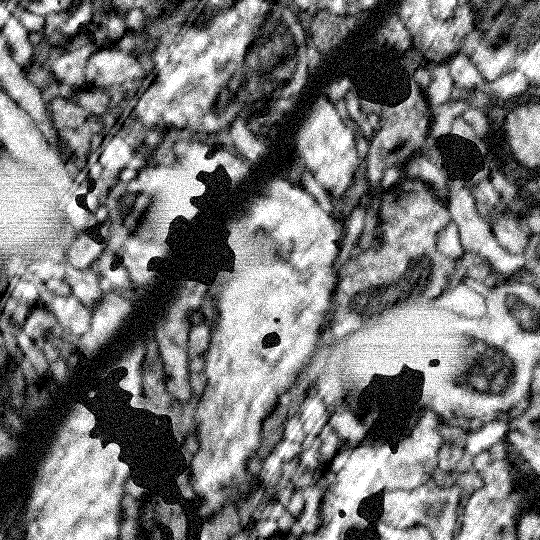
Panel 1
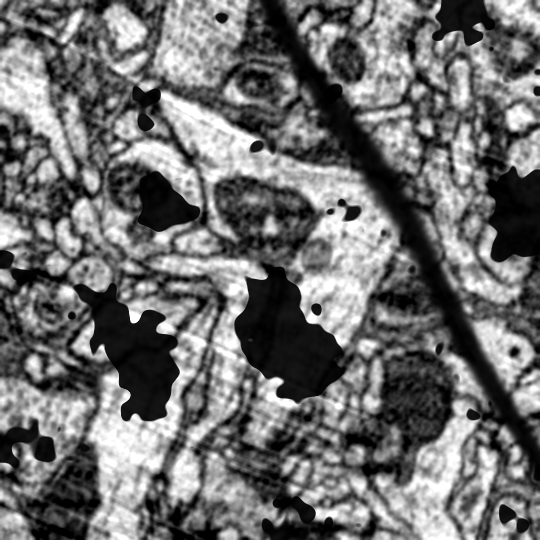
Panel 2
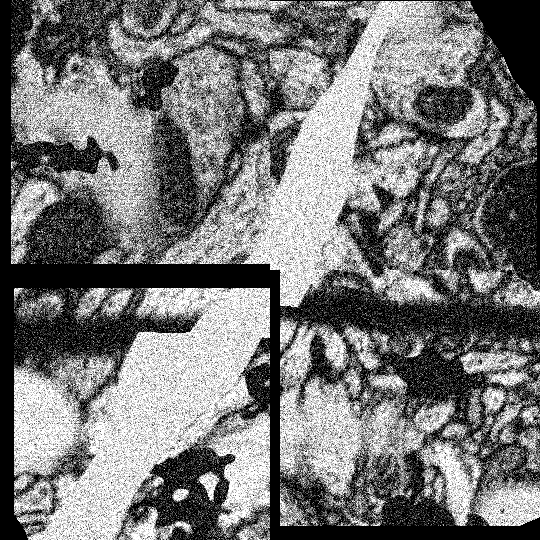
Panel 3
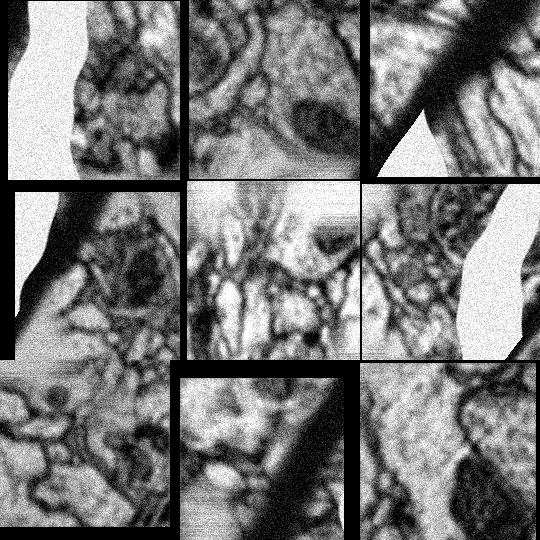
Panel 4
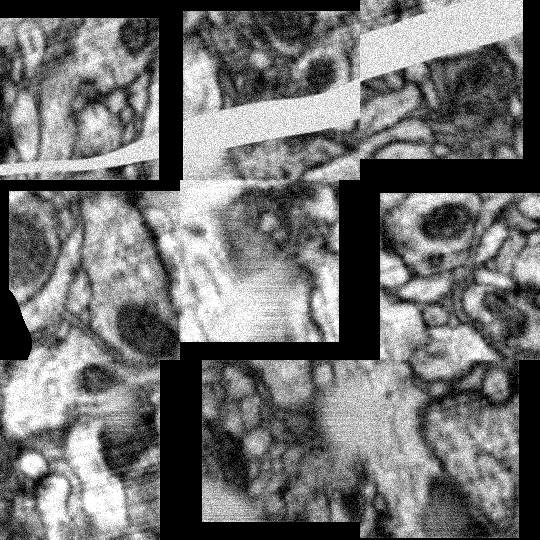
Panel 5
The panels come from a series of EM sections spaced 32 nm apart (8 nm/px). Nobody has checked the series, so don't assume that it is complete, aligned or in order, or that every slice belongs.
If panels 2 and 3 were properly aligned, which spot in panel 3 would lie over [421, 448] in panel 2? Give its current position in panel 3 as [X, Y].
[23, 255]

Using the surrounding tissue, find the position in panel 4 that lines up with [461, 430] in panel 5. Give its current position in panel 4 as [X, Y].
[496, 416]

